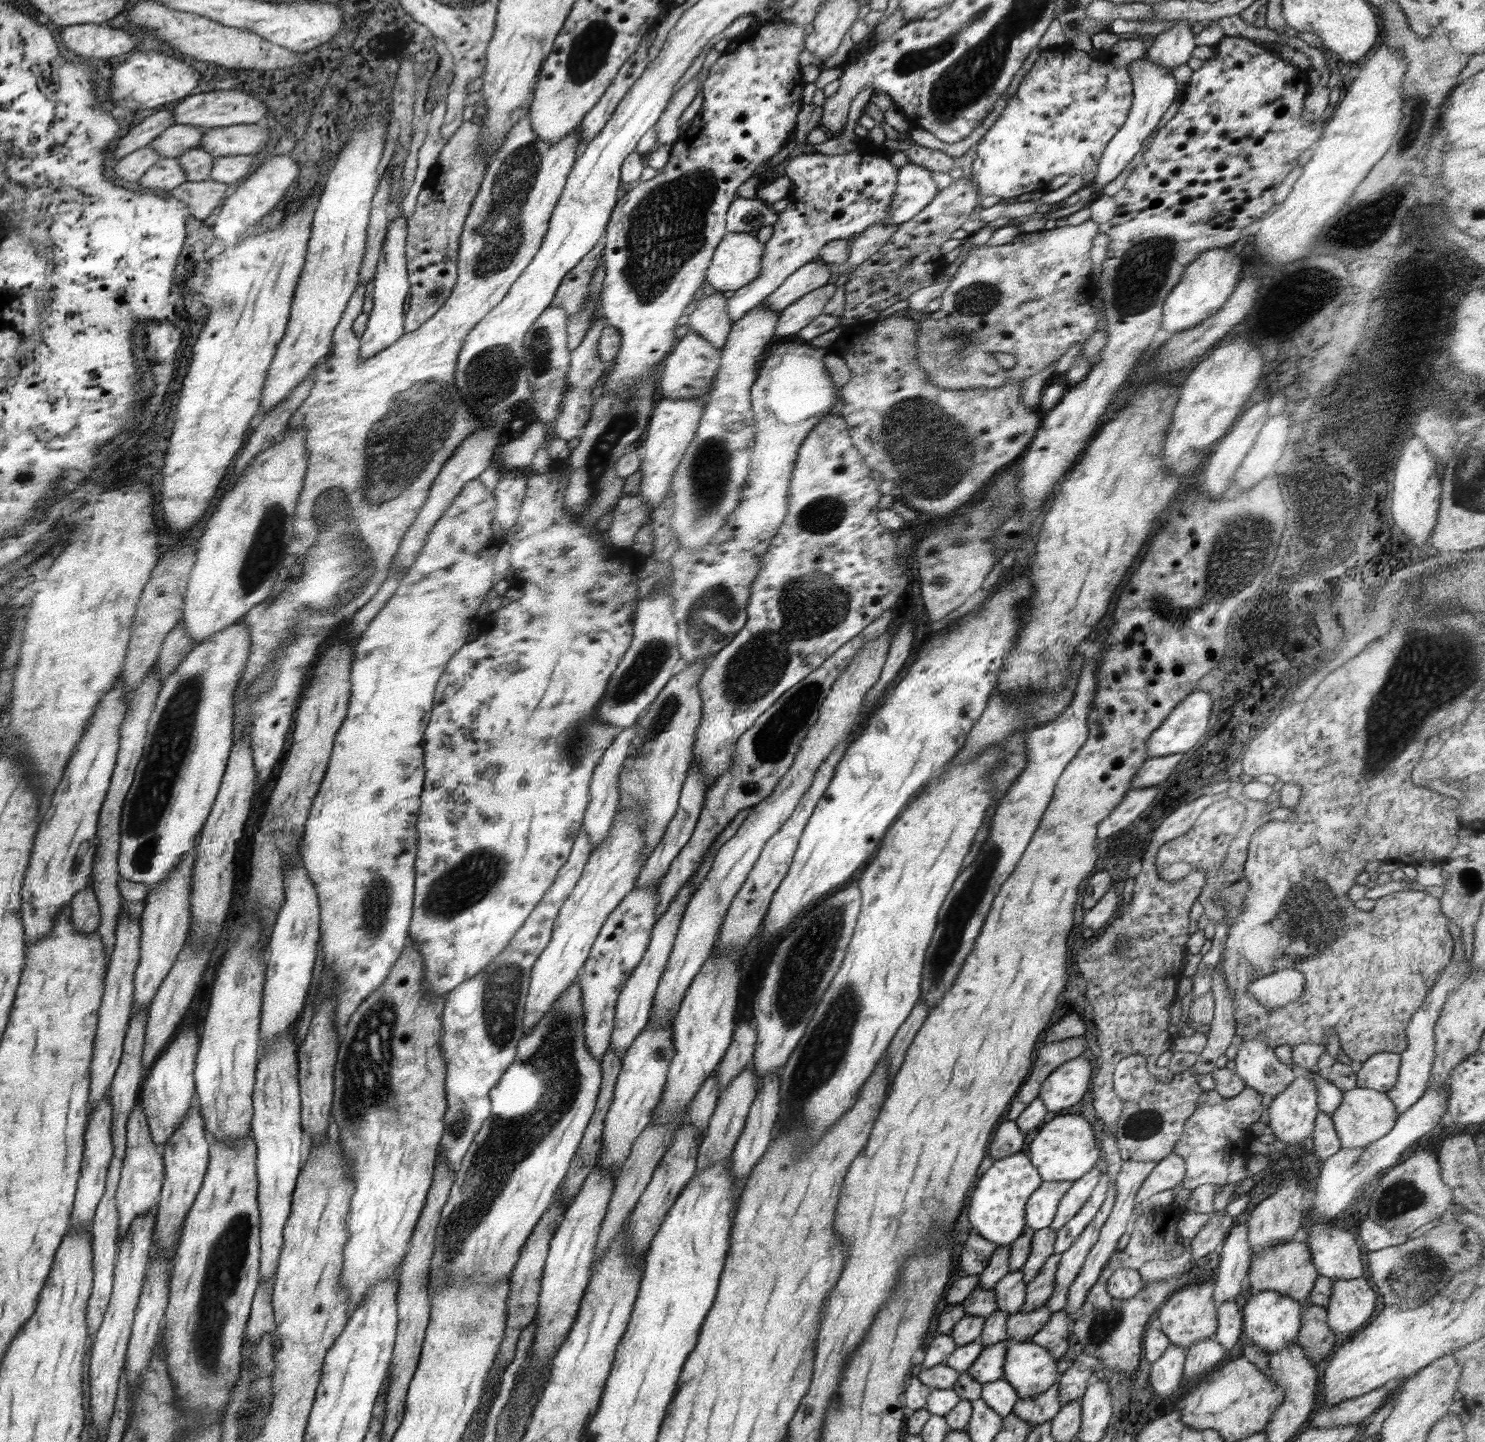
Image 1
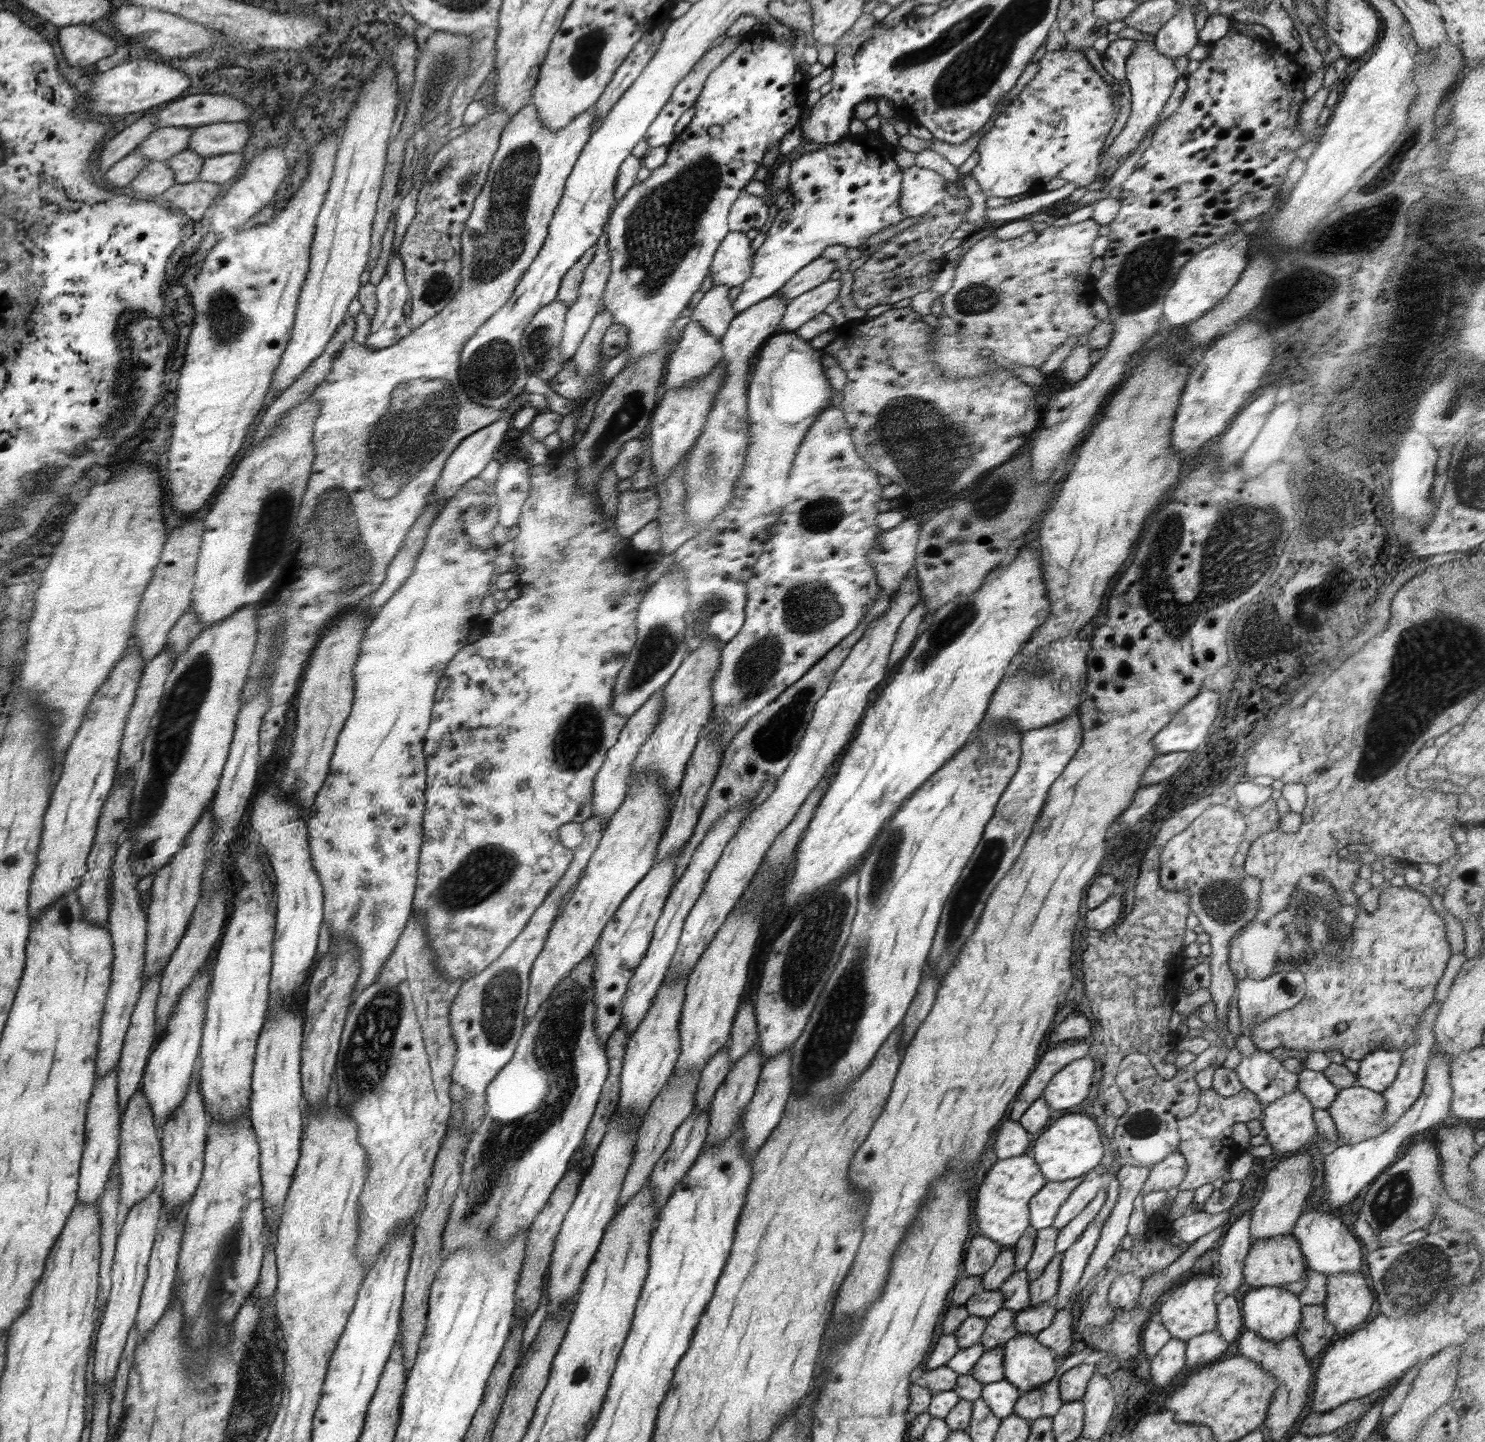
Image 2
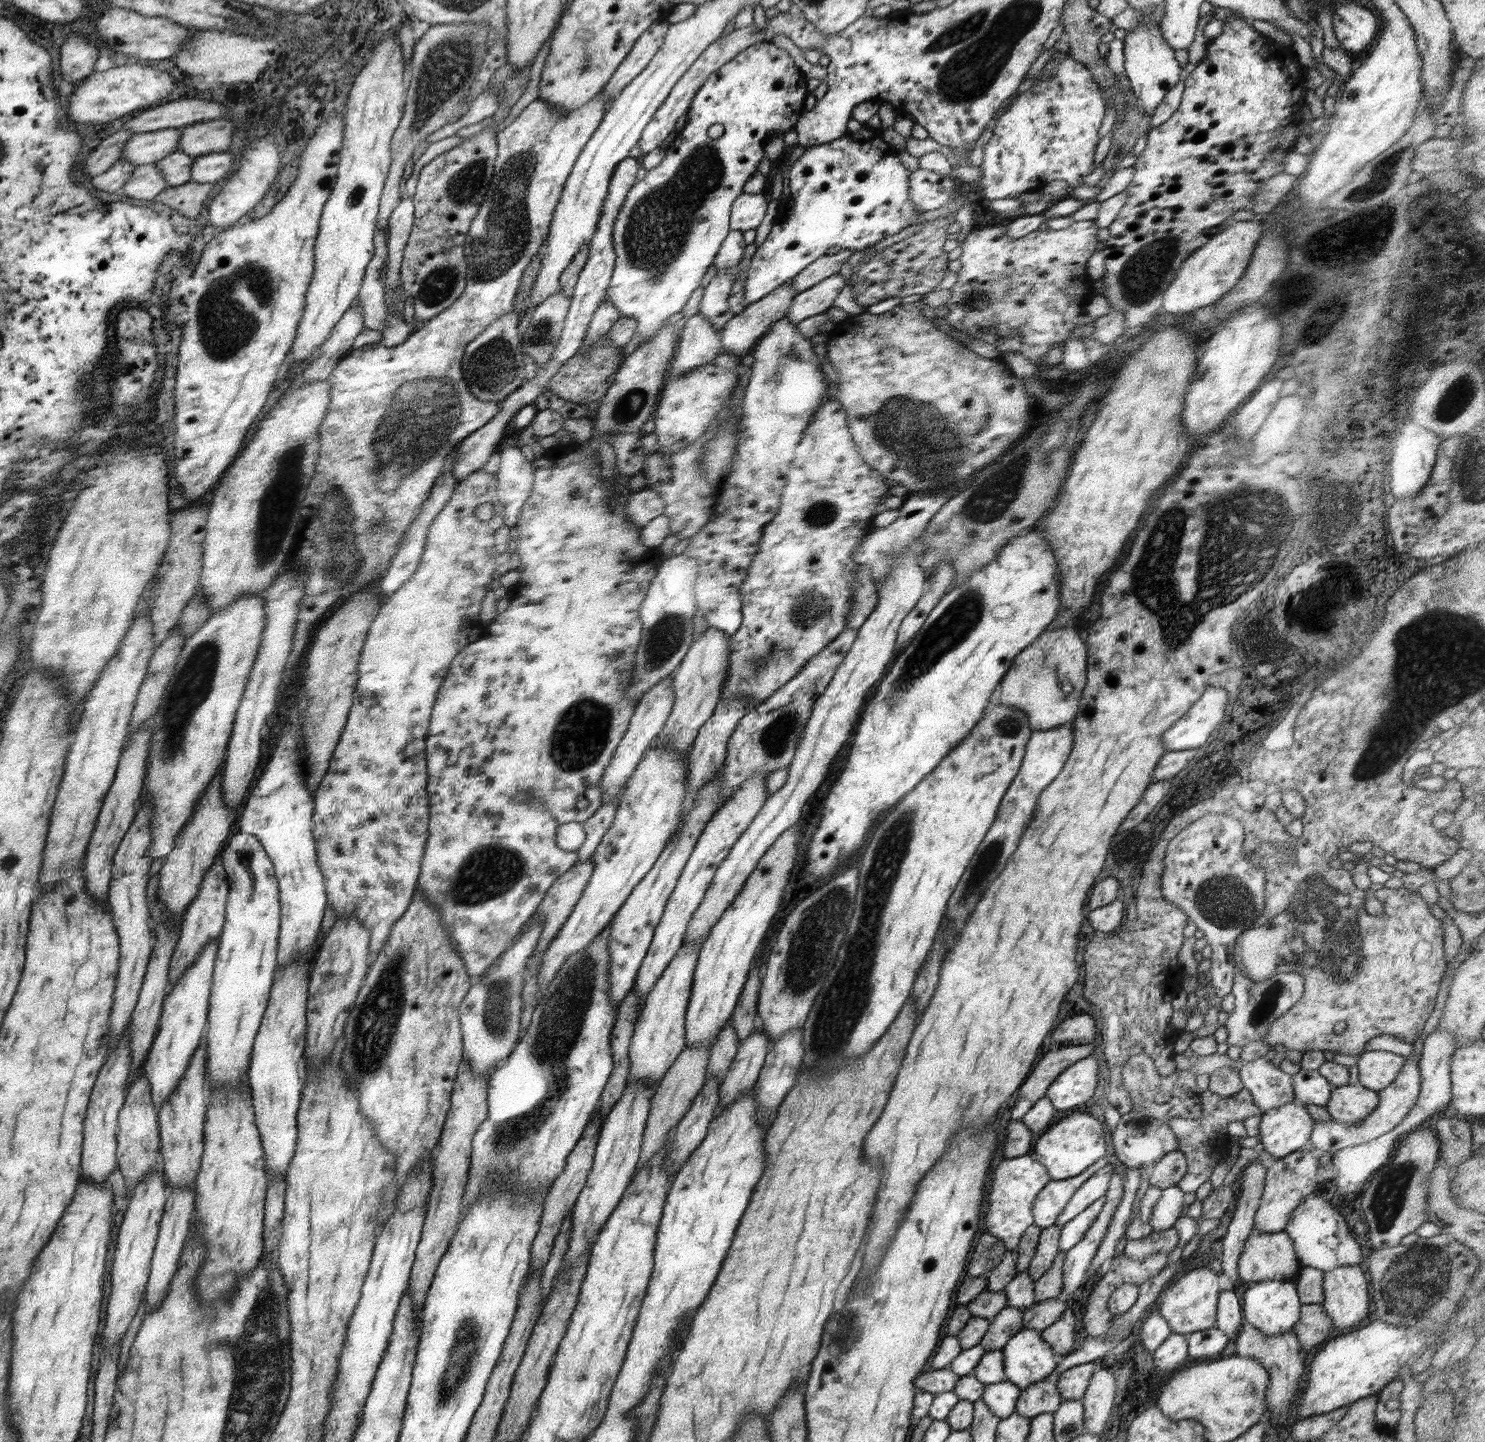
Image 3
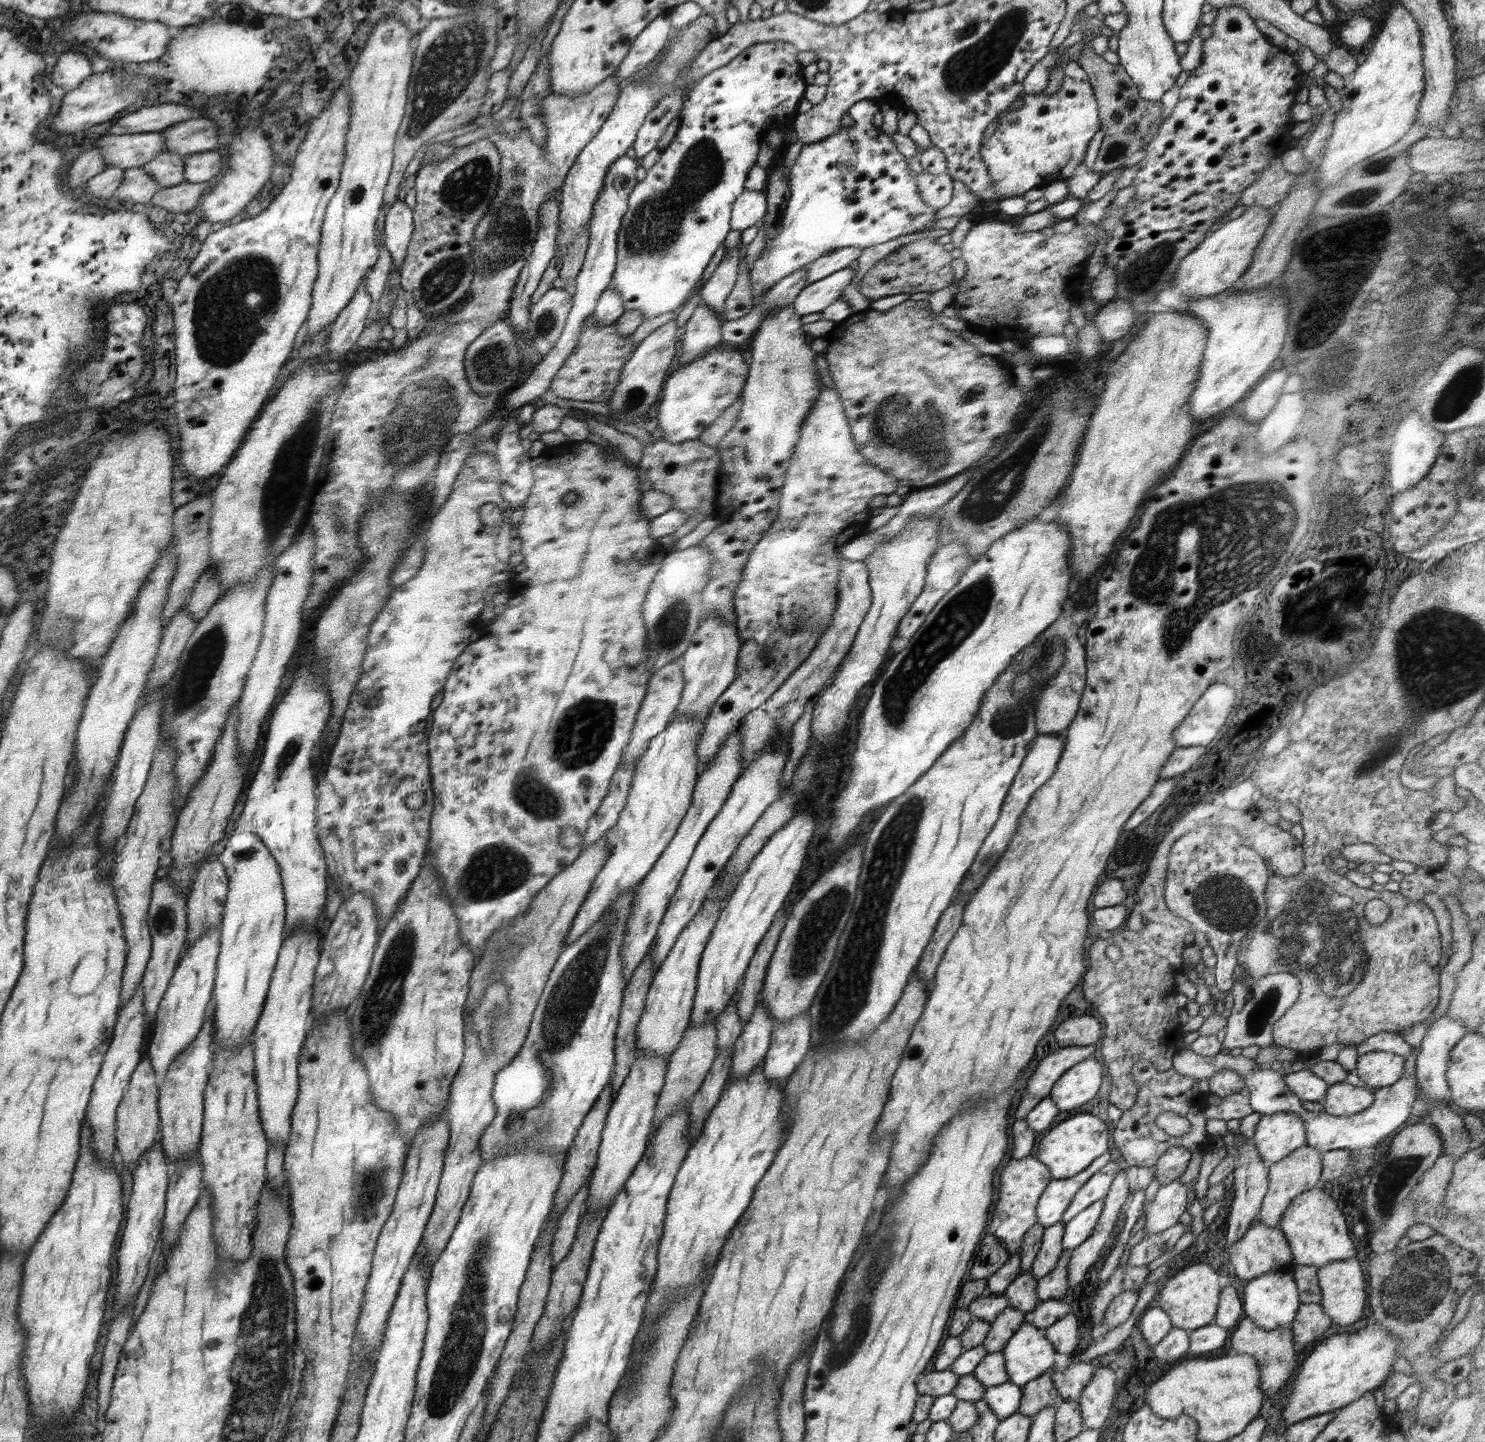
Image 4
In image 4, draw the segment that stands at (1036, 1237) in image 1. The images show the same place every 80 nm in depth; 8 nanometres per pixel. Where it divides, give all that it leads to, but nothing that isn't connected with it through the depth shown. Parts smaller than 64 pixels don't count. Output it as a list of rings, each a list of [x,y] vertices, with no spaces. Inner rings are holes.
[[[1062,1222],[1044,1229],[1041,1247],[1032,1263],[1030,1271],[1036,1280],[1044,1278],[1044,1276],[1054,1270],[1058,1259],[1065,1249],[1063,1245],[1064,1231],[1065,1224],[1062,1224]]]

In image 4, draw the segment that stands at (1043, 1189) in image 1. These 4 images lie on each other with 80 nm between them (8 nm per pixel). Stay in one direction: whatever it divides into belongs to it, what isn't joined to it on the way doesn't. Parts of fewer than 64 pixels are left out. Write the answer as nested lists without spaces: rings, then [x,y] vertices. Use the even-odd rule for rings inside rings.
[[[1108,1150],[1104,1155],[1094,1160],[1086,1170],[1068,1179],[1051,1179],[1047,1189],[1040,1195],[1036,1206],[1036,1222],[1049,1227],[1062,1221],[1072,1203],[1074,1195],[1098,1170],[1106,1167],[1112,1161],[1112,1152]]]

